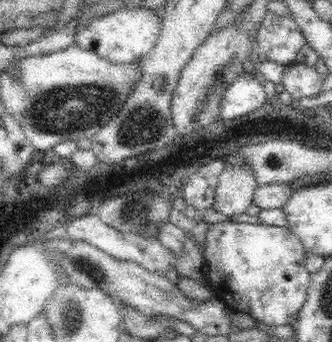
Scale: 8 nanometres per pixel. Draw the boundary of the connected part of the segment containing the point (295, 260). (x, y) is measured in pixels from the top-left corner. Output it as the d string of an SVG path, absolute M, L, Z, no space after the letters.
M221 221L209 223L207 228L207 236L205 236L205 242L203 242L203 250L200 250L204 258L202 262L203 283L206 287L213 290L213 298L219 298L225 305L230 306L230 309L234 312L242 312L250 314L256 322L263 322L268 326L283 326L285 324L294 326L297 322L297 316L305 302L305 294L307 294L307 286L309 286L310 272L306 268L306 258L309 256L305 247L302 245L300 238L297 238L289 227L271 226L263 223L251 224L245 222L230 222Z

